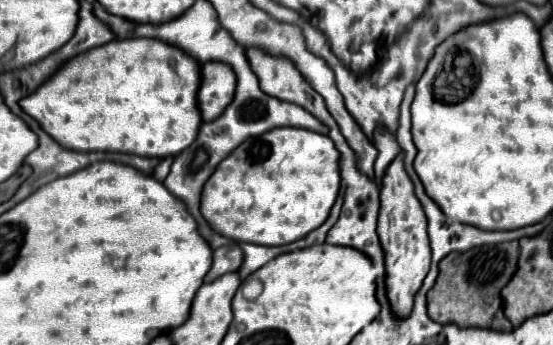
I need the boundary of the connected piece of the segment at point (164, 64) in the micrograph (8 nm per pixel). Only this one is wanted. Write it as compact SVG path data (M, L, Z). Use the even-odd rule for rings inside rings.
M113 40L67 60L19 106L63 148L169 158L191 146L199 130L195 92L199 64L157 40Z

